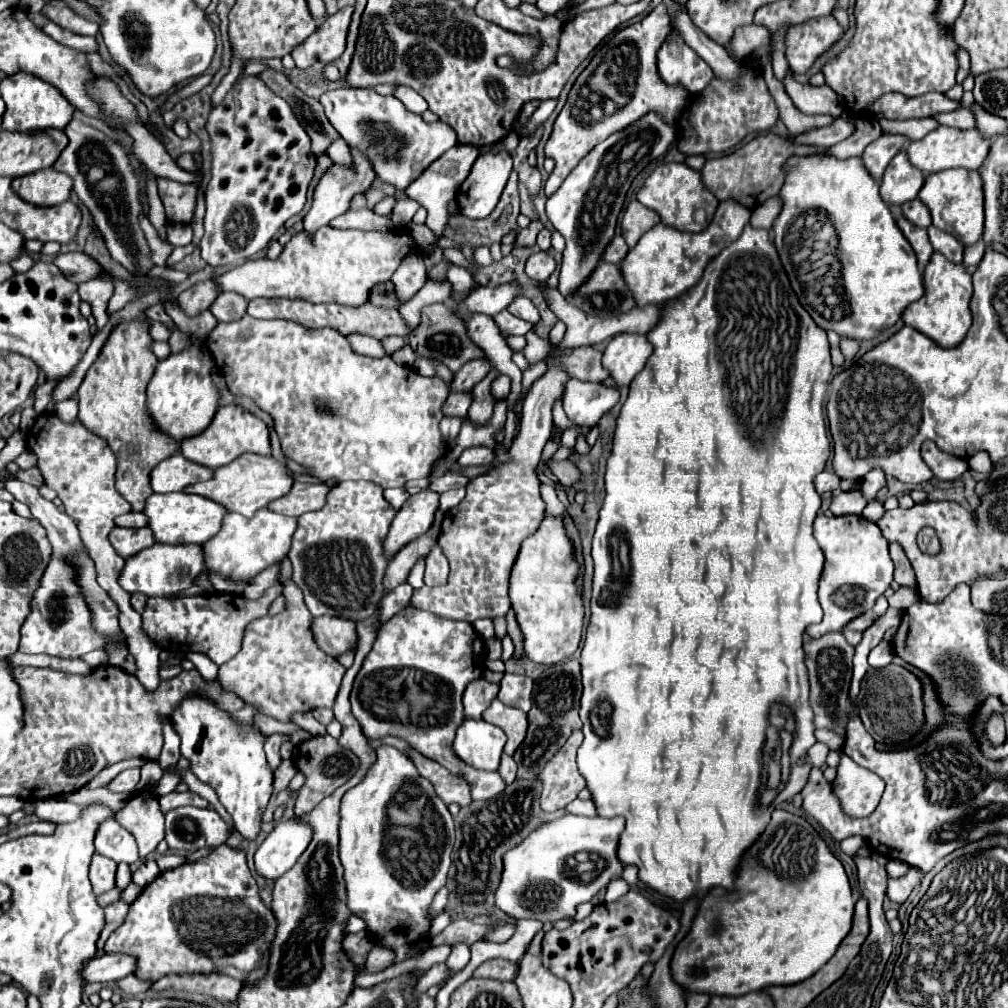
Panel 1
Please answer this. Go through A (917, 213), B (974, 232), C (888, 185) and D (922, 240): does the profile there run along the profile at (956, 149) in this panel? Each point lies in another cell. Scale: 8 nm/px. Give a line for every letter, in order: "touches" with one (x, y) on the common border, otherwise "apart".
A: apart
B: touches (954, 167)
C: touches (913, 164)
D: apart

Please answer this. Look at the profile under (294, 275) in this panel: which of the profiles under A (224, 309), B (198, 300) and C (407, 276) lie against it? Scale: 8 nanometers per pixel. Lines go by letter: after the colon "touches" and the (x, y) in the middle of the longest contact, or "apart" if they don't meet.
A: touches (237, 293)
B: touches (217, 284)
C: touches (401, 262)

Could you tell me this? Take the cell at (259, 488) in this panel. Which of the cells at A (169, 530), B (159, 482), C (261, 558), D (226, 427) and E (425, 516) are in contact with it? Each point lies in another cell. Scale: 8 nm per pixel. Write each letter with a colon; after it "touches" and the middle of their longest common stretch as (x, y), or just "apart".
A: touches (207, 497)
B: touches (208, 479)
C: touches (244, 515)
D: touches (241, 454)
E: apart

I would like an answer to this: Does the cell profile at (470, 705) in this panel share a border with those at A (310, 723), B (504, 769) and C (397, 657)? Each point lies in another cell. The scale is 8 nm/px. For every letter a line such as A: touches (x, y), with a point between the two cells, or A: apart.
A: apart
B: apart
C: touches (463, 694)

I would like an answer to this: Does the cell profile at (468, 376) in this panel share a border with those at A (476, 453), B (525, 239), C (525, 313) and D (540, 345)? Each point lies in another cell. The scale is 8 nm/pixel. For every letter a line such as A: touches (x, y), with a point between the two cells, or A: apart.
A: apart
B: apart
C: apart
D: apart

